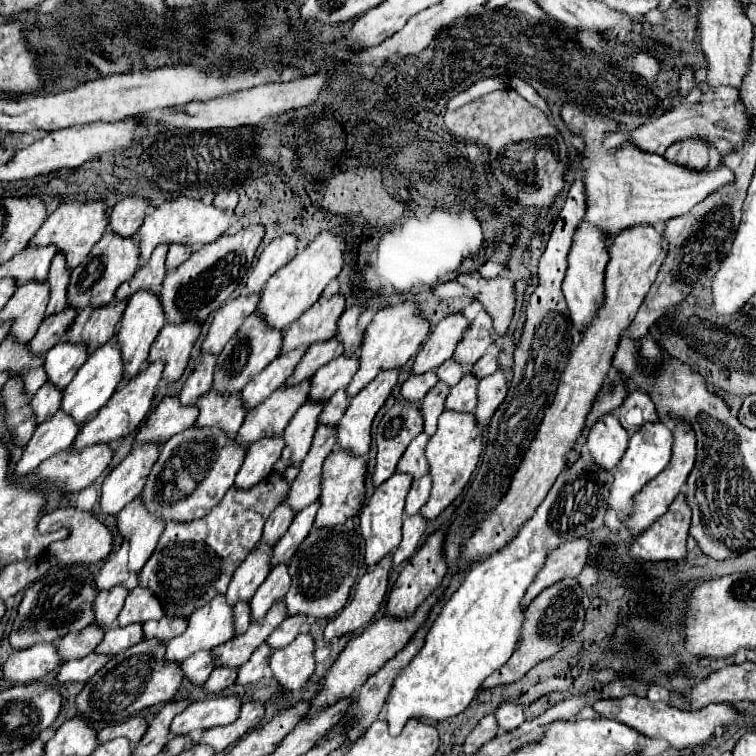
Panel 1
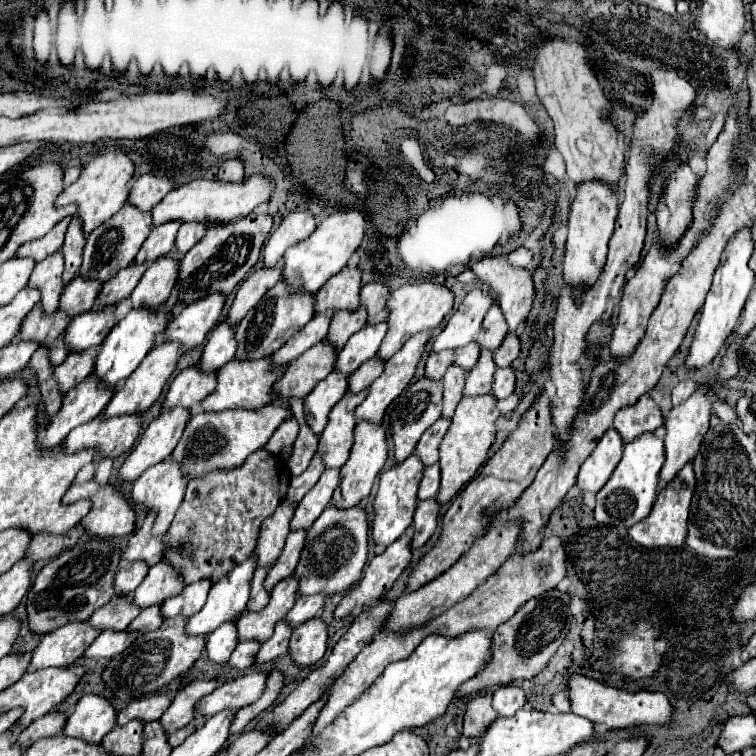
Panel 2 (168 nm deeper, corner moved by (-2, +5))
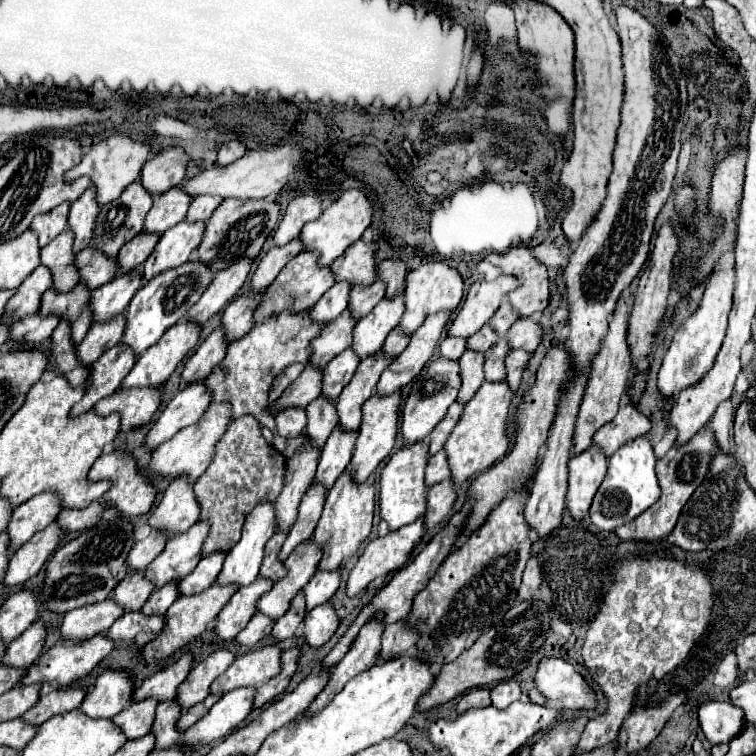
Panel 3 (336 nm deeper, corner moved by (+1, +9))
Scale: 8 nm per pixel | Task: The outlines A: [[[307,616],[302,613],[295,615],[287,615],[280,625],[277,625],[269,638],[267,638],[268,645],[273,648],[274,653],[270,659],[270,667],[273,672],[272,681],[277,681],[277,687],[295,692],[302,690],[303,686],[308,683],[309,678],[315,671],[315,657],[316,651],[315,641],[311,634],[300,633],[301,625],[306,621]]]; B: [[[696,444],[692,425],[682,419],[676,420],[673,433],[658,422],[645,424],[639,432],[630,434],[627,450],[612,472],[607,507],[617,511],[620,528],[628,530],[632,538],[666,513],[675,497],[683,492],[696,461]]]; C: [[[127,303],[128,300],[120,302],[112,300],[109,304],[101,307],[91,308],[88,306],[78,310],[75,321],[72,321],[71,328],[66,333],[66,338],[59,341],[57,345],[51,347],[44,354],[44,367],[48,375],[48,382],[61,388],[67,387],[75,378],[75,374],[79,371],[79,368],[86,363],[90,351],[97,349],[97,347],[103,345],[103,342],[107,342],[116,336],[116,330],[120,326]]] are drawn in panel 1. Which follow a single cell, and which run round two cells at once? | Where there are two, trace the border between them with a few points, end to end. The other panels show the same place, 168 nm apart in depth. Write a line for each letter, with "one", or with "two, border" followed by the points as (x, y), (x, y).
A: two, border (300, 633), (291, 642), (274, 650)
B: two, border (672, 433), (671, 454), (666, 466), (649, 480), (633, 498), (633, 514), (620, 522)
C: two, border (65, 339), (71, 343), (82, 342), (91, 350)

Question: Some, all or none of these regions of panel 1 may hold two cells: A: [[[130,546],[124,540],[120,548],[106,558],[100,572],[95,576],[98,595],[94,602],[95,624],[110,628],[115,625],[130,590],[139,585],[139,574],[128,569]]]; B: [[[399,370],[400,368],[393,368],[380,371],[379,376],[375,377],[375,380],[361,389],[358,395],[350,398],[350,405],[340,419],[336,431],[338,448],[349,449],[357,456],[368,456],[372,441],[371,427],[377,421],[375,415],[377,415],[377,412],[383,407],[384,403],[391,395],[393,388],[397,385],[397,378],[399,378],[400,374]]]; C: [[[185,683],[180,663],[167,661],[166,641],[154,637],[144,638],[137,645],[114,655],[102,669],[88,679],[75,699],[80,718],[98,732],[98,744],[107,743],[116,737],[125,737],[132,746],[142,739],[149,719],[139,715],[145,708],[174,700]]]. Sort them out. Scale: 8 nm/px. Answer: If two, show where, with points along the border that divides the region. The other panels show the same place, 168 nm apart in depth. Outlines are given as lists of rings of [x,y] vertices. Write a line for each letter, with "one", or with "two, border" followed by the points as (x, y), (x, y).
A: two, border (130, 589), (121, 584), (116, 584), (98, 591)
B: one
C: two, border (138, 714), (104, 726), (98, 732)

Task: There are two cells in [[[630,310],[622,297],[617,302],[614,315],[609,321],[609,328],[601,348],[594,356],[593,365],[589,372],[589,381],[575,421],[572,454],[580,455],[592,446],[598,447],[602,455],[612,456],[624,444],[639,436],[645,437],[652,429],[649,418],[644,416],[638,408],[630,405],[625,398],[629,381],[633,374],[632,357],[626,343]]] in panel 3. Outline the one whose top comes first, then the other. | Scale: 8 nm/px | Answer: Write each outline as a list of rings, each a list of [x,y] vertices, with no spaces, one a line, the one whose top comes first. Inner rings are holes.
[[[622,297],[617,302],[614,315],[609,321],[609,328],[601,348],[594,356],[593,365],[589,372],[589,381],[586,383],[585,392],[575,421],[572,454],[580,455],[592,447],[592,435],[603,424],[611,422],[619,410],[619,403],[625,398],[629,381],[633,374],[632,357],[626,343],[630,310]]]
[[[624,399],[612,421],[594,432],[592,445],[598,447],[602,455],[610,457],[631,440],[645,437],[651,429],[649,418]]]

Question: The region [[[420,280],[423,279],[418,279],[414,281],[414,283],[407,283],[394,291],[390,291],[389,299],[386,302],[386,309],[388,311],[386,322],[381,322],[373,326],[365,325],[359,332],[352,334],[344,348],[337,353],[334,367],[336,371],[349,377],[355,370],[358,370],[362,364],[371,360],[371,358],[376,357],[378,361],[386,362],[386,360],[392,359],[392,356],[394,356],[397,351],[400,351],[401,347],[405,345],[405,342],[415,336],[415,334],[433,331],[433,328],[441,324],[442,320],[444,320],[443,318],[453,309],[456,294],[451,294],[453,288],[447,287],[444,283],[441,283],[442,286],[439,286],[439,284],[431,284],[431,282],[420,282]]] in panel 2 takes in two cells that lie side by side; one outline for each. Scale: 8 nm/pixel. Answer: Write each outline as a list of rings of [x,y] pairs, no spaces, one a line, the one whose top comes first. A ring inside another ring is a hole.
[[[418,279],[414,283],[407,283],[394,291],[390,291],[389,299],[386,302],[388,311],[387,327],[381,346],[377,351],[376,359],[386,362],[392,359],[397,351],[405,345],[410,338],[419,332],[433,331],[439,326],[445,316],[453,309],[456,294],[451,294],[453,288],[447,287],[444,283],[431,284],[431,282],[420,282]]]
[[[387,321],[377,325],[365,325],[350,336],[344,348],[337,353],[335,367],[344,376],[351,376],[362,364],[376,357],[385,333]]]

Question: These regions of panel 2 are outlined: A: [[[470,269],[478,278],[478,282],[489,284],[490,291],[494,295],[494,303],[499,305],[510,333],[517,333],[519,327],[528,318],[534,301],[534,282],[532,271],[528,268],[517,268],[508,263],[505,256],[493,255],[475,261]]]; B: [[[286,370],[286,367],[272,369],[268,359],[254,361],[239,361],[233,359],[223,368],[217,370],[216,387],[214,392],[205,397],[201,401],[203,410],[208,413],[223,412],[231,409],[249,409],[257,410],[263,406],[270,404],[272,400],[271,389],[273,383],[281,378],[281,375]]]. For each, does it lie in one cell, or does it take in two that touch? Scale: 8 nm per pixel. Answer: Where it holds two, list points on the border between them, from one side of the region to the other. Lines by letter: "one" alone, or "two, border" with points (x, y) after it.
A: one
B: one

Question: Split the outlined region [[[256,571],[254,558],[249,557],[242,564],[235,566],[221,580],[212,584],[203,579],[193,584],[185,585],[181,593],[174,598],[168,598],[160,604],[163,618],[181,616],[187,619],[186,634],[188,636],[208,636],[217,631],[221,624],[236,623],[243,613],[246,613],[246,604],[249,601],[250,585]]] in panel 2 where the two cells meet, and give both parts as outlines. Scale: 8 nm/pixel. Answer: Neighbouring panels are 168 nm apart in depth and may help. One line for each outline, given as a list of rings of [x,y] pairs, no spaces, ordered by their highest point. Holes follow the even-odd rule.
[[[249,557],[242,564],[235,566],[221,580],[212,584],[209,589],[205,605],[201,610],[190,616],[186,623],[186,634],[188,636],[208,636],[217,631],[221,624],[236,623],[243,613],[246,613],[246,604],[249,601],[250,585],[256,571],[254,558]]]
[[[207,579],[185,585],[179,595],[168,598],[160,604],[161,615],[163,618],[174,618],[180,615],[189,619],[205,605],[210,586],[212,583]]]

